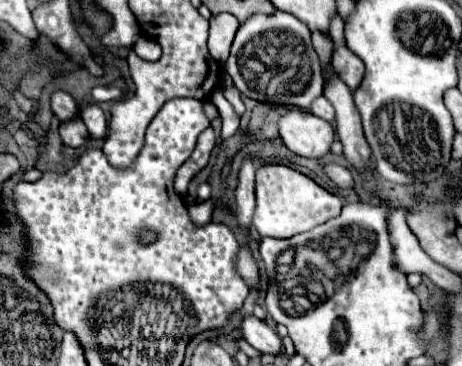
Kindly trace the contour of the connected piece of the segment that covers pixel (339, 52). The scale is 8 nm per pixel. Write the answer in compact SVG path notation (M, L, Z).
M339 46L333 50L333 66L335 66L335 72L339 74L339 78L351 90L355 90L365 76L365 64L347 46Z

